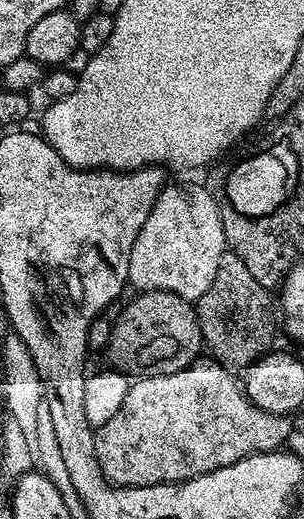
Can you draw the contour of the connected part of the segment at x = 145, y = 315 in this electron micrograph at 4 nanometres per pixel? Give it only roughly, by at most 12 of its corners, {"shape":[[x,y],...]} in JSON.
{"shape":[[144,290],[111,330],[107,358],[128,376],[200,357],[197,310]]}

